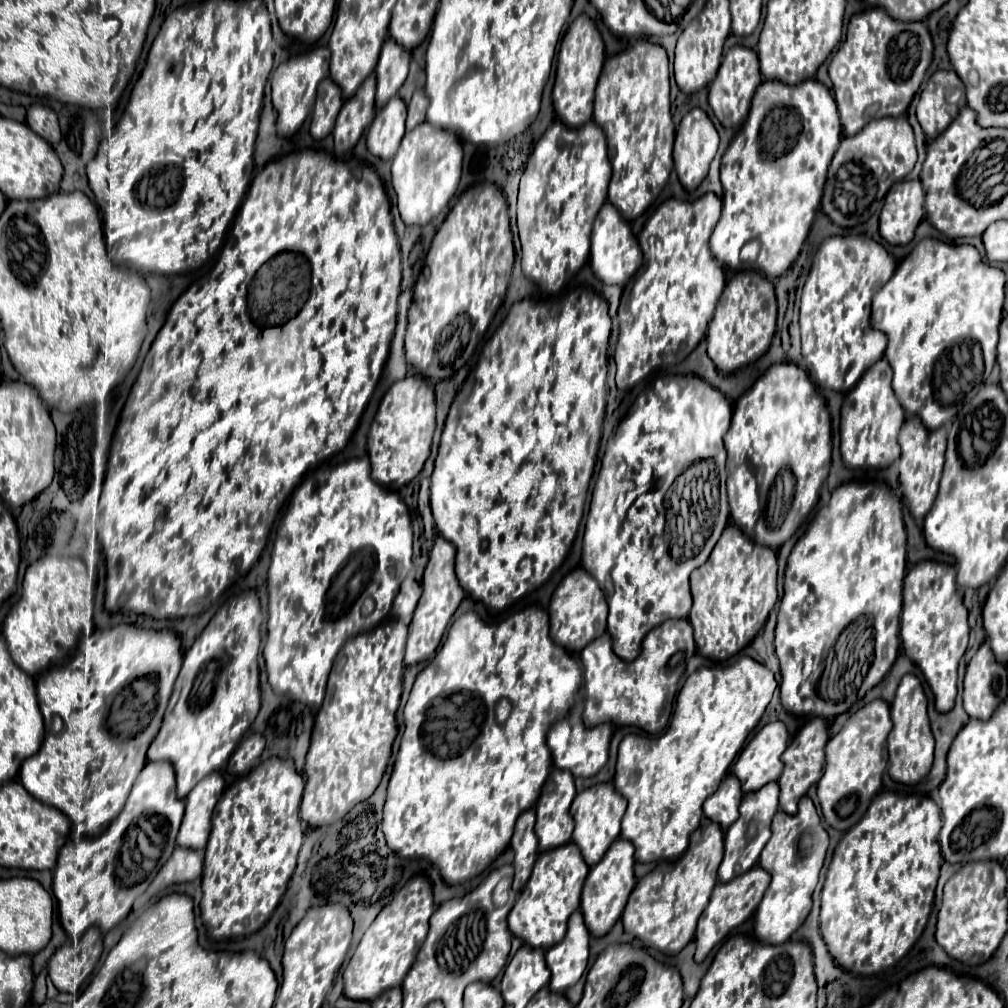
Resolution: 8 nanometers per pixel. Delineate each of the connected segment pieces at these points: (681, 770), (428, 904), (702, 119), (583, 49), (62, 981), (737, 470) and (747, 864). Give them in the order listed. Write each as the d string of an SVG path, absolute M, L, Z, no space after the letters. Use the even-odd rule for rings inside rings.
M743 655L731 667L701 667L687 677L681 691L677 693L675 709L669 725L661 735L625 735L619 745L615 789L627 799L627 811L621 821L621 837L633 841L637 861L659 861L677 859L689 843L689 835L699 827L703 815L703 801L717 791L721 779L729 771L735 755L741 751L747 735L759 723L765 707L769 705L777 681L773 673L757 663L755 659ZM629 773L637 773L635 783L627 783Z
M413 877L407 881L387 903L377 919L363 933L351 961L343 971L345 997L359 1001L373 1001L385 989L401 987L403 977L411 969L419 947L423 945L429 929L429 917L435 911L433 905L433 889L429 879Z
M699 107L691 109L679 123L677 135L675 135L675 147L673 147L673 161L675 161L675 171L679 175L679 181L687 191L693 191L699 187L699 183L705 179L709 171L709 163L713 161L715 153L719 147L719 133L715 131L711 119L707 113Z
M579 15L563 35L557 53L553 107L557 117L565 121L565 125L581 127L585 125L585 121L593 119L593 97L601 67L603 67L603 39L593 21L587 15Z
M90 927L79 943L65 943L49 959L49 977L59 991L77 995L103 951L101 931Z
M777 363L771 365L757 381L755 385L745 391L733 409L733 419L731 427L725 435L725 449L727 449L727 495L729 495L729 513L735 525L745 529L749 537L755 541L755 531L757 531L757 543L779 549L793 533L795 529L803 523L803 519L811 513L811 509L817 505L819 499L819 489L823 481L827 479L829 465L831 465L831 419L829 411L825 405L825 399L817 391L817 387L811 383L807 371L799 369L795 363ZM789 467L795 477L795 491L793 491L793 501L789 511L785 513L781 525L769 525L765 521L765 509L767 509L767 497L769 489L779 475Z
M771 781L769 785L763 785L761 789L743 795L743 801L741 801L741 807L739 807L741 817L725 833L725 857L723 857L723 863L719 865L719 881L723 881L723 883L731 881L733 877L749 871L759 861L759 853L771 837L769 825L771 825L773 815L779 809L777 801L779 801L777 781Z

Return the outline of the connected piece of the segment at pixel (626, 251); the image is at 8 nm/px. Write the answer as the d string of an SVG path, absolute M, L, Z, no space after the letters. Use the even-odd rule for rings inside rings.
M607 201L593 223L591 233L591 269L605 285L625 285L635 271L641 267L641 247L631 233L629 223L621 217L621 213Z

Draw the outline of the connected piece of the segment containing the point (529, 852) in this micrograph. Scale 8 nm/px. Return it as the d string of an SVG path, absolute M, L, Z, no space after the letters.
M527 809L519 815L515 833L511 839L511 849L515 851L515 861L513 861L513 867L515 867L513 891L515 893L519 893L523 885L527 883L539 853L539 843L537 843L537 835L533 827L535 827L535 809Z

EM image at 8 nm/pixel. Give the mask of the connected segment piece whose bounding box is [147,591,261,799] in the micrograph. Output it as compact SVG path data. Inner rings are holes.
M247 591L225 605L215 613L209 625L195 639L193 647L185 653L181 673L175 681L175 691L171 695L169 707L163 717L163 725L153 739L147 759L149 761L171 761L177 775L177 795L181 799L209 773L221 769L221 765L231 757L233 749L251 727L259 713L259 663L257 655L261 649L261 609L259 597L255 591Z

